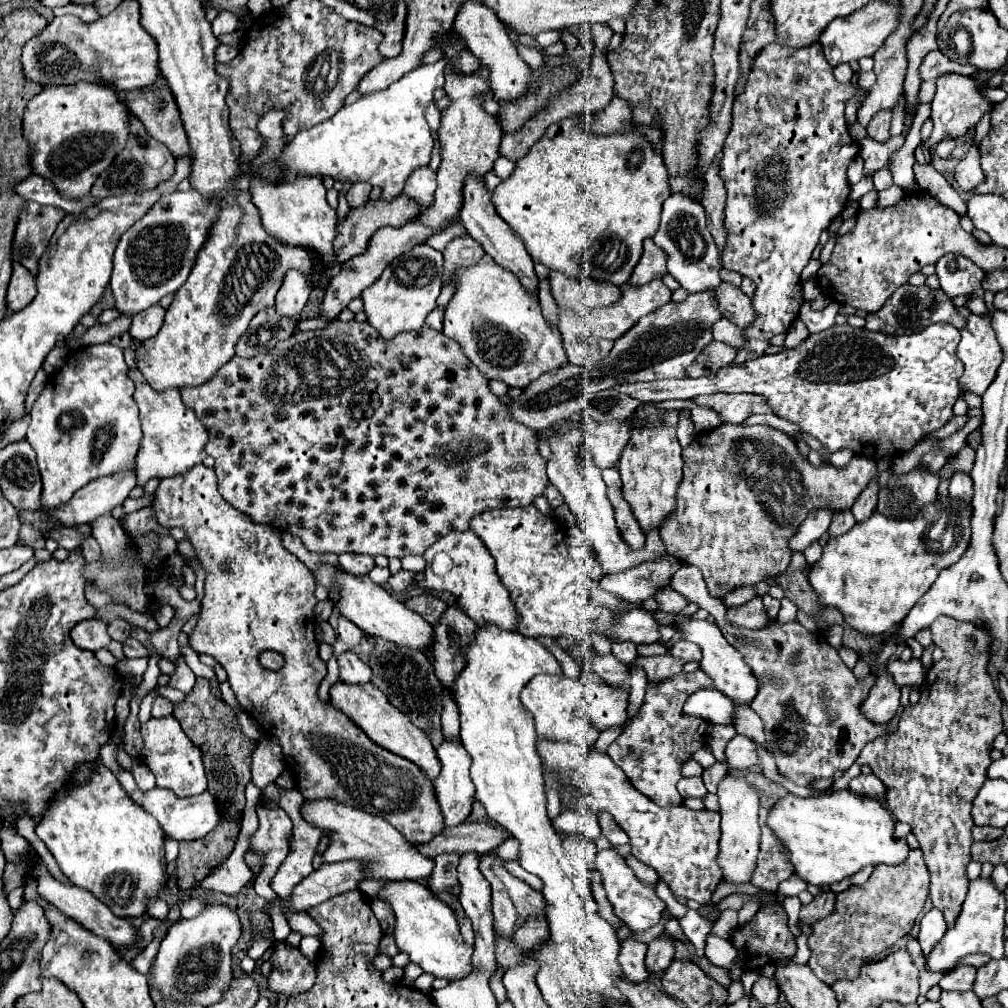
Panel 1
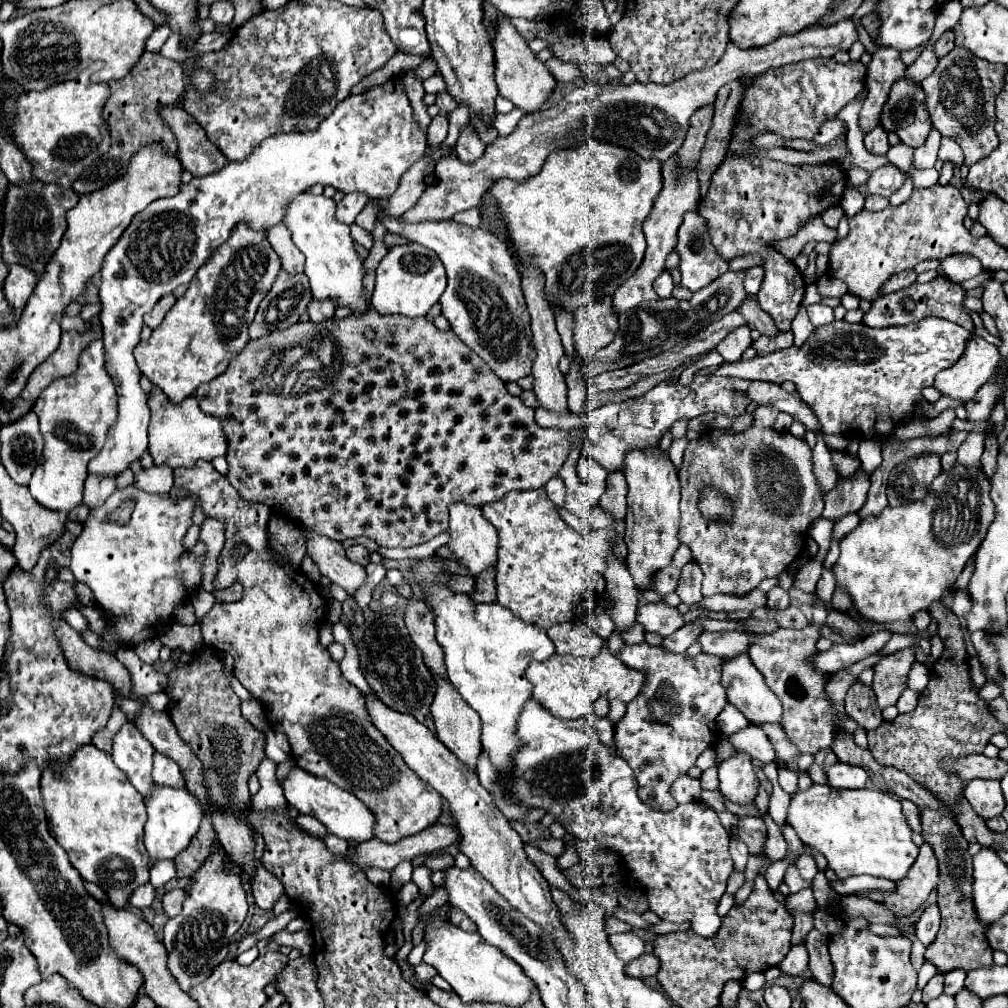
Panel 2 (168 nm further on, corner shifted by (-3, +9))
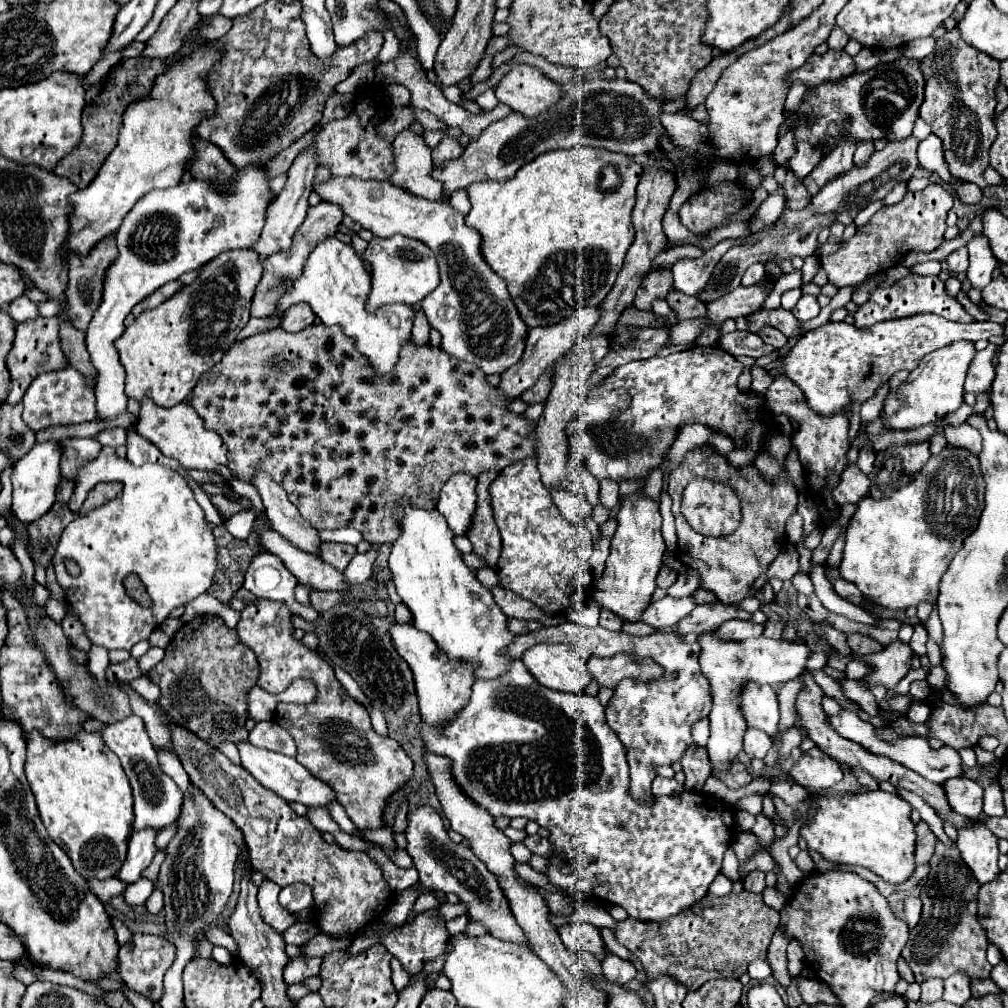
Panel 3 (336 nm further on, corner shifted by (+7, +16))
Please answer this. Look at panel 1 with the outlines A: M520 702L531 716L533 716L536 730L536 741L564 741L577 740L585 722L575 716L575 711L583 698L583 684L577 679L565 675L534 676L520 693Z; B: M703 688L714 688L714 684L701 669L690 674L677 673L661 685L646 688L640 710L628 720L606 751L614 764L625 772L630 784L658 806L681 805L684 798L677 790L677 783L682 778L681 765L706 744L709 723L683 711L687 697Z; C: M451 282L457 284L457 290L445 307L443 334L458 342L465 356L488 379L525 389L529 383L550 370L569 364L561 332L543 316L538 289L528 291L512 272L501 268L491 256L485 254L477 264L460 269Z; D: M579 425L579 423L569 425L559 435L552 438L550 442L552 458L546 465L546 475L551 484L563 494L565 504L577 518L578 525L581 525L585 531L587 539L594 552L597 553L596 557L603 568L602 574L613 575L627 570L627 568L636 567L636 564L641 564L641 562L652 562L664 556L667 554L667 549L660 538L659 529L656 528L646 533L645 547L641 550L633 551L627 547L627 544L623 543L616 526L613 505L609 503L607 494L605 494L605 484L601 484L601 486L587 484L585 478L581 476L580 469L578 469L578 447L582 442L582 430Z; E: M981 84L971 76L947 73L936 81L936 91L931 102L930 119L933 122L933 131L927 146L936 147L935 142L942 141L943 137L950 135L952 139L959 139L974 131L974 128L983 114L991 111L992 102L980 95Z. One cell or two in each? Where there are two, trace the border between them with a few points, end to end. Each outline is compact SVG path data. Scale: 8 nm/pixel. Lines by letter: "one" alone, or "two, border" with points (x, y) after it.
A: one
B: one
C: one
D: one
E: one

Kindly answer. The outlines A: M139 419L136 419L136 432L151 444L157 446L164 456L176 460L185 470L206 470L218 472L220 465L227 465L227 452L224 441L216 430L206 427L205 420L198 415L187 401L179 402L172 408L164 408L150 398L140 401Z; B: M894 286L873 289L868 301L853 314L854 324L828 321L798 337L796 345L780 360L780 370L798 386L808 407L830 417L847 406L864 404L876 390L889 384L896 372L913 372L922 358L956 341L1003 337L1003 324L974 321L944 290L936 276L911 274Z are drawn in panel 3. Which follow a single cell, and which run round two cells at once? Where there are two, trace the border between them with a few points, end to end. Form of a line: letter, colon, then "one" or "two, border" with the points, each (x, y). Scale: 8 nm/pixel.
A: one
B: two, border (973, 321), (958, 322), (937, 313), (920, 312), (877, 321), (865, 327), (853, 324)

